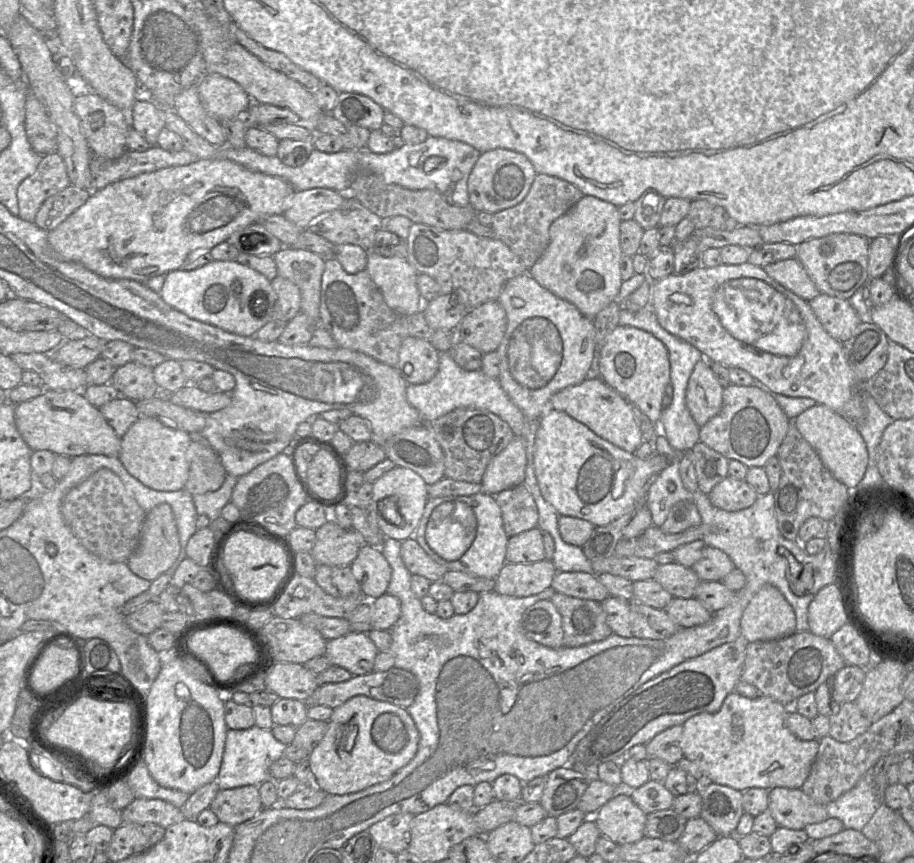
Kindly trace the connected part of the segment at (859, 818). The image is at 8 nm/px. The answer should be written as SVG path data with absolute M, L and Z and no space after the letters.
M871 768L850 790L825 807L828 817L839 819L845 829L861 831L881 804Z

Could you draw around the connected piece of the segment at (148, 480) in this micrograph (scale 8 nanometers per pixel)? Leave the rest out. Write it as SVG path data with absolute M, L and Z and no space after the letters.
M139 417L121 437L119 459L125 469L145 486L156 491L183 490L189 475L189 433L171 428L156 418Z

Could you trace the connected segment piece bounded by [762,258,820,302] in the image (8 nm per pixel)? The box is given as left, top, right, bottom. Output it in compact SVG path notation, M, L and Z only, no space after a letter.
M796 258L771 263L762 268L770 278L806 302L820 294L815 283Z

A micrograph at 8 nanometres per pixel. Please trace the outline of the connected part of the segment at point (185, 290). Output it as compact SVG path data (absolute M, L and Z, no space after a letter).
M212 260L209 263L203 265L202 267L196 268L194 270L177 269L177 270L168 272L165 276L165 280L164 280L161 291L159 292L159 295L163 299L163 301L166 302L168 305L170 305L172 308L184 313L185 315L187 315L192 319L217 326L225 331L238 334L241 336L252 336L260 328L262 328L268 321L272 320L272 310L275 308L274 301L272 306L266 305L266 303L263 303L264 304L263 310L261 310L259 313L254 312L254 310L252 309L252 304L254 301L258 300L258 295L266 295L267 287L270 287L270 286L271 286L271 281L268 280L263 274L259 273L258 271L246 265L239 263L236 260L230 260L230 261Z

